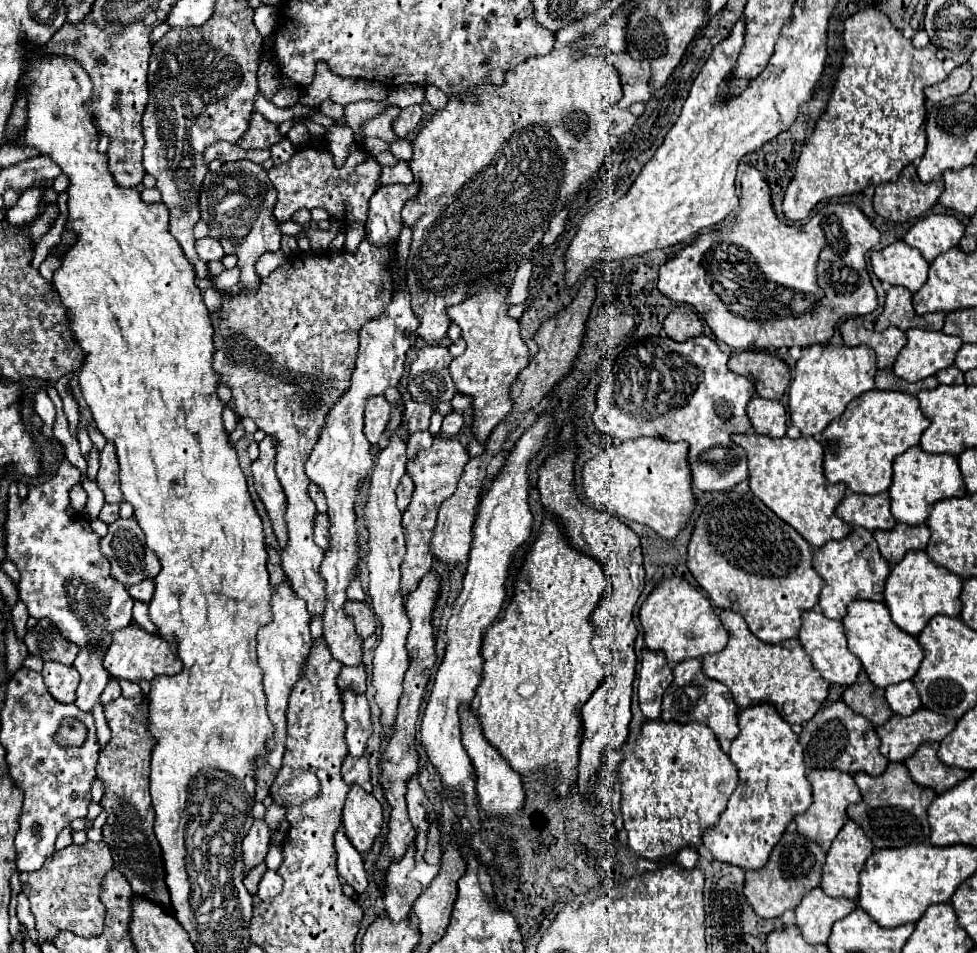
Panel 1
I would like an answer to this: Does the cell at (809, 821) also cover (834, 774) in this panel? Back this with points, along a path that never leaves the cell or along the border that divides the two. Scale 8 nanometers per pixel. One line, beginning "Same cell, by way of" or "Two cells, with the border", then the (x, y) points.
Same cell, by way of (809, 814), (829, 815)

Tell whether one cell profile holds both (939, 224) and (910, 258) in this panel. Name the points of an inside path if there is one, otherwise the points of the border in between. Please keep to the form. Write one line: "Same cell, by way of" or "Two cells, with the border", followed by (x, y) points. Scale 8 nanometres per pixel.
Two cells, with the border (903, 239), (907, 245), (918, 249), (930, 264)

